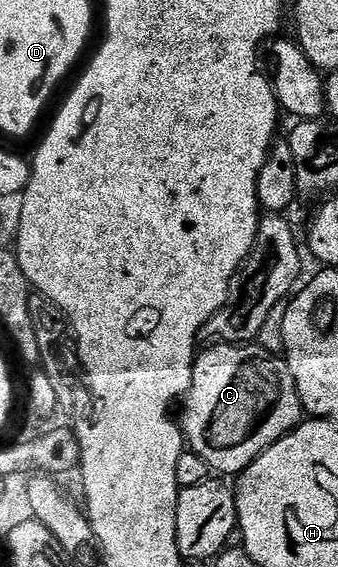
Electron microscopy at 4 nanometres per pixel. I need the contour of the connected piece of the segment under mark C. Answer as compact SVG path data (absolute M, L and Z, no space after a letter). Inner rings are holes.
M216 344L196 355L191 388L185 393L185 411L179 425L188 449L200 456L210 471L240 475L267 448L297 429L303 421L301 397L284 357L268 354L261 344Z

